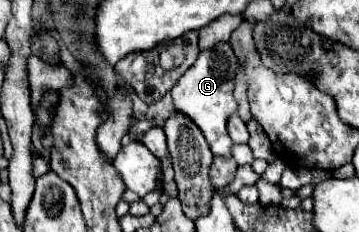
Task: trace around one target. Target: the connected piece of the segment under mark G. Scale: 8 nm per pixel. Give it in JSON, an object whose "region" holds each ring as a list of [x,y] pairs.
{"region":[[[225,41],[211,49],[201,51],[197,61],[181,75],[181,79],[171,89],[175,109],[187,113],[187,117],[199,125],[211,147],[211,153],[221,157],[231,157],[231,147],[233,147],[233,141],[227,131],[227,121],[231,115],[237,113],[237,99],[233,97],[237,67],[239,67],[237,55],[233,53],[231,43]]]}

